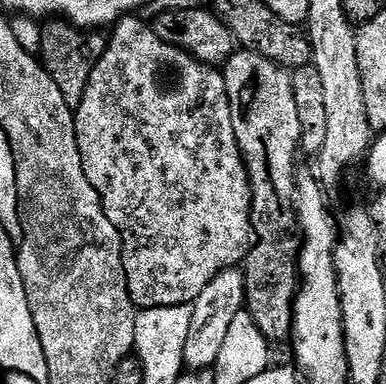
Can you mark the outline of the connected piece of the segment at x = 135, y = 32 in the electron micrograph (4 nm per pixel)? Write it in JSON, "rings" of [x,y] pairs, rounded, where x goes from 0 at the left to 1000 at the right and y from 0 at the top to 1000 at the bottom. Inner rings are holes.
{"rings":[[[368,42],[313,44],[285,78],[277,128],[241,174],[241,195],[231,195],[231,216],[220,227],[220,247],[192,297],[199,393],[210,393],[220,456],[231,456],[231,477],[241,477],[251,497],[272,560],[282,560],[282,581],[293,581],[293,591],[303,591],[319,617],[319,693],[334,768],[352,807],[492,794],[516,776],[521,758],[531,758],[531,747],[541,747],[541,737],[565,711],[627,693],[637,682],[655,635],[650,469],[640,453],[640,422],[630,417],[630,396],[619,391],[614,352],[604,352],[593,247],[583,237],[583,206],[565,177],[531,169],[508,148],[495,148],[479,133],[420,107]]]}

